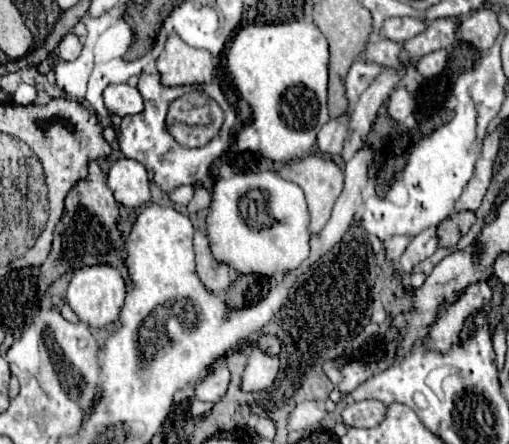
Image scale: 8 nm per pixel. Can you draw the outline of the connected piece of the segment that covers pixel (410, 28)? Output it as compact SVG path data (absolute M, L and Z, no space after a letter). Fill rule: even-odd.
M389 18L383 24L383 36L395 42L405 42L417 36L417 32L423 32L425 28L427 24L421 18Z

